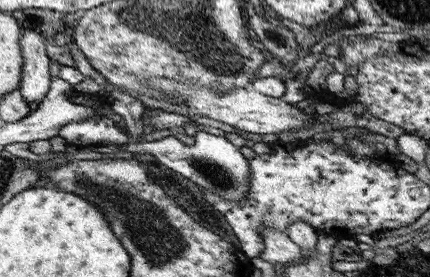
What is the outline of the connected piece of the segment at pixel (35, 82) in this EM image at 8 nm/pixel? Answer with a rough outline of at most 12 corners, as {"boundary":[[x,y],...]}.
{"boundary":[[20,29],[18,90],[27,104],[51,85],[45,43]]}

